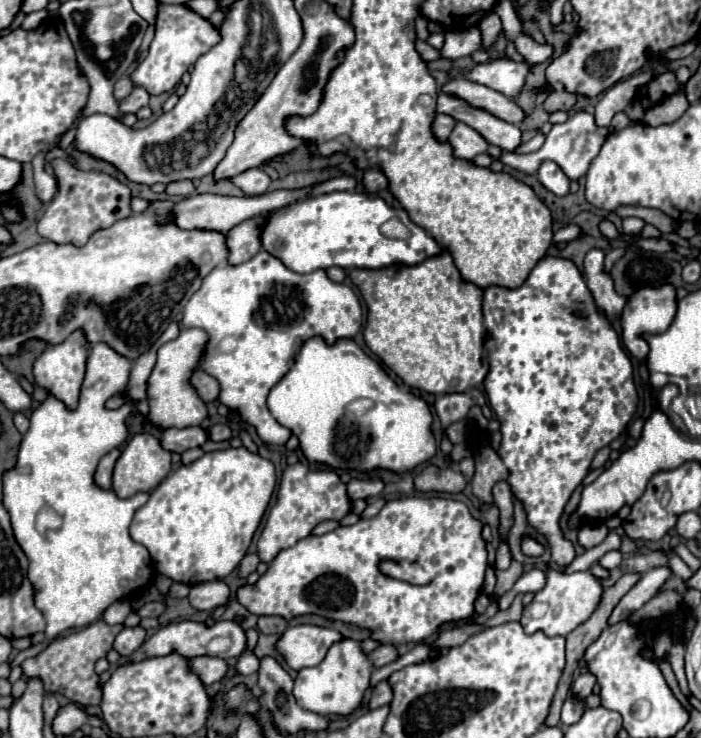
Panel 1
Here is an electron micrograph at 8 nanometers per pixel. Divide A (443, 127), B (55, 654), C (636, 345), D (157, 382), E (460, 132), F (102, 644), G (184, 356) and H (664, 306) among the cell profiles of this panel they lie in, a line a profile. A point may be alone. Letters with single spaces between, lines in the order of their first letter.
A
B F
C H
D G
E

